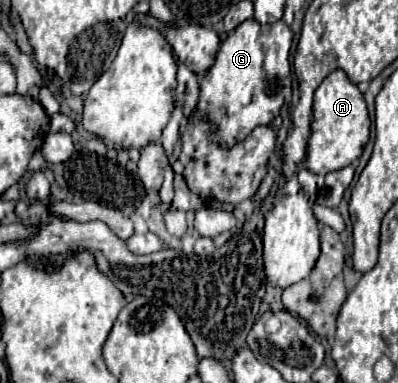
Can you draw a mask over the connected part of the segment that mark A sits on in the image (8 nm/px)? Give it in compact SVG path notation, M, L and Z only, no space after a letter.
M341 69L333 71L315 89L311 135L307 139L307 155L303 167L317 175L327 175L331 171L351 165L355 159L361 157L363 147L369 141L369 125L371 121L361 91L347 79Z

